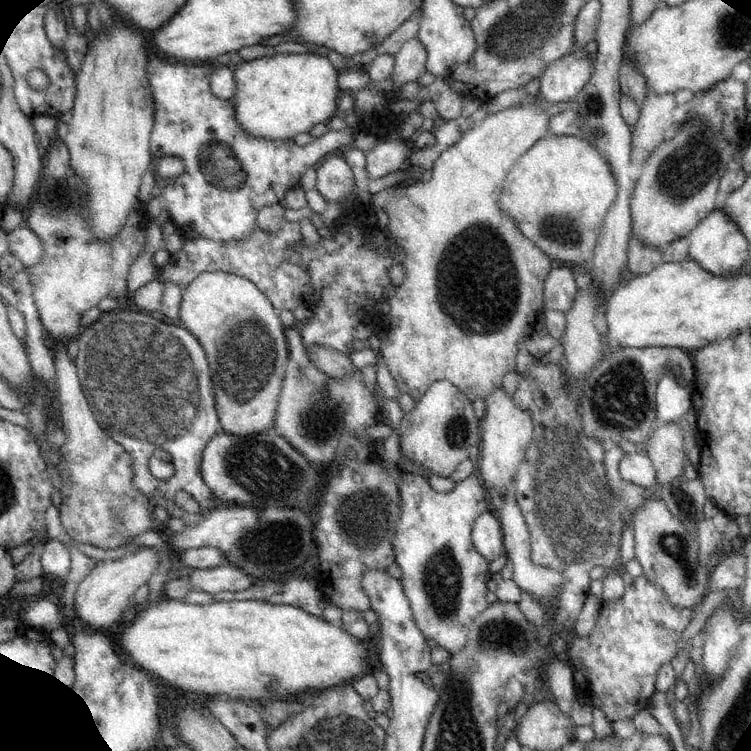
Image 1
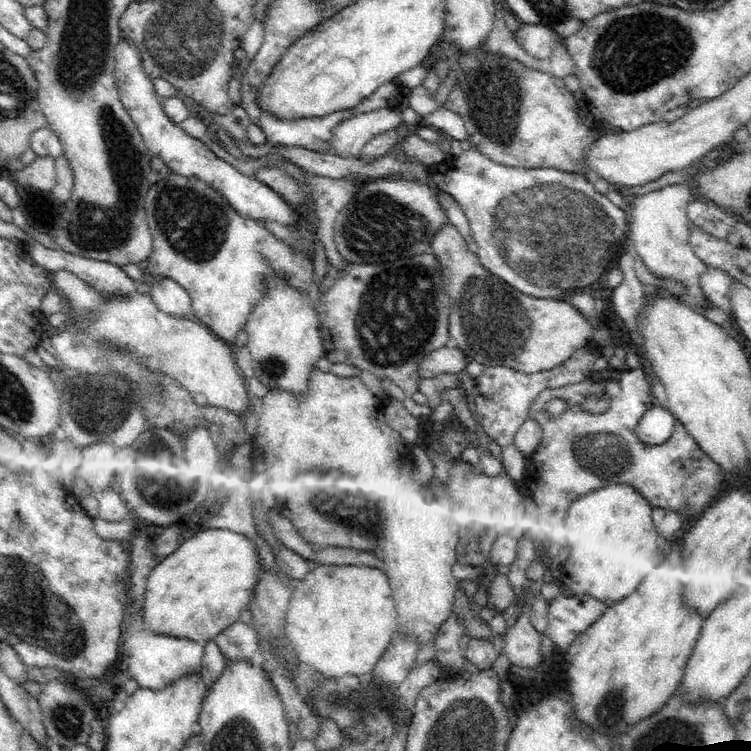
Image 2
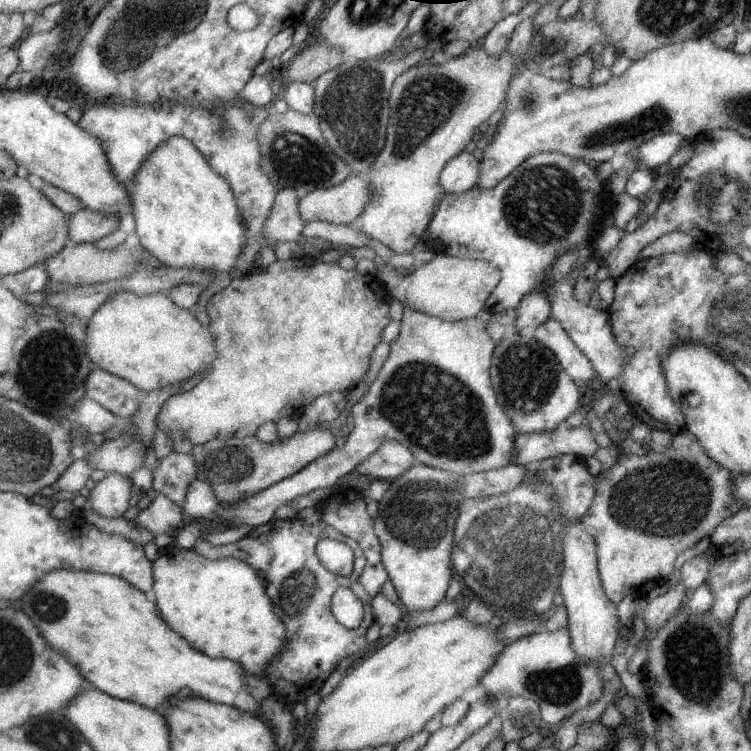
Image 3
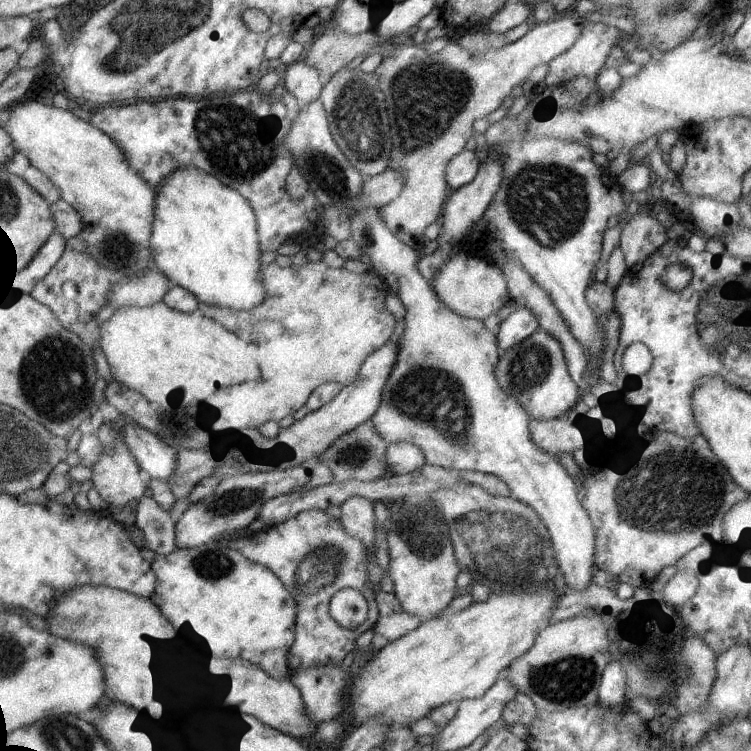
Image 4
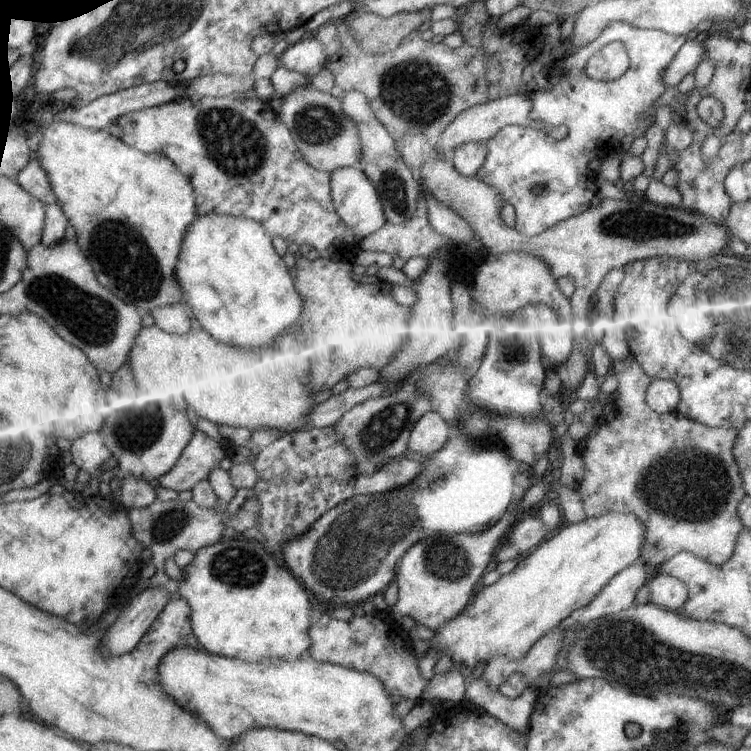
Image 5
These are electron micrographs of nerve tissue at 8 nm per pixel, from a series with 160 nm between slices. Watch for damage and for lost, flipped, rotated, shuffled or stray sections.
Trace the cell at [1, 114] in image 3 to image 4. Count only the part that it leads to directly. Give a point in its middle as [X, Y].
[117, 206]

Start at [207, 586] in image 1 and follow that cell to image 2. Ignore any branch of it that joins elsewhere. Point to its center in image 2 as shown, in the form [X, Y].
[349, 137]

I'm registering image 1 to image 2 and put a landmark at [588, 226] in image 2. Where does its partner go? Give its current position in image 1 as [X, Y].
[111, 372]

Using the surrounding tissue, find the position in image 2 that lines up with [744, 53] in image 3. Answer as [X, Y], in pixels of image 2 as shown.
[38, 13]

